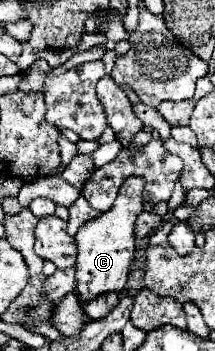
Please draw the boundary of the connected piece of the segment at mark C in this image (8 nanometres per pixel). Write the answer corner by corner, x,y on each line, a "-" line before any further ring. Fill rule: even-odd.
126,179
118,191
118,197
110,211
102,213
100,217
84,223
76,233
78,245
78,259
76,259
76,293
80,301
94,299
100,293
120,291
128,279
128,271
132,265
134,249
136,249
136,235
134,235
134,221
144,209
142,191
144,179

